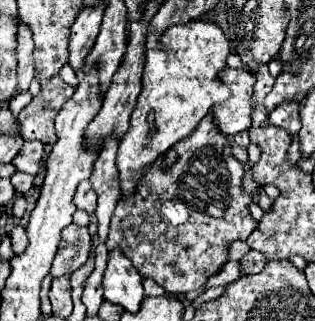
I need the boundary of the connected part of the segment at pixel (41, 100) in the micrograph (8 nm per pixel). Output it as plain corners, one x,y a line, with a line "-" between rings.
59,74
57,78
49,78
49,82
41,82
41,92
17,116
19,134
25,140
41,140
47,146
53,146
53,142
57,142
53,126
55,116
73,92
75,88
63,82

